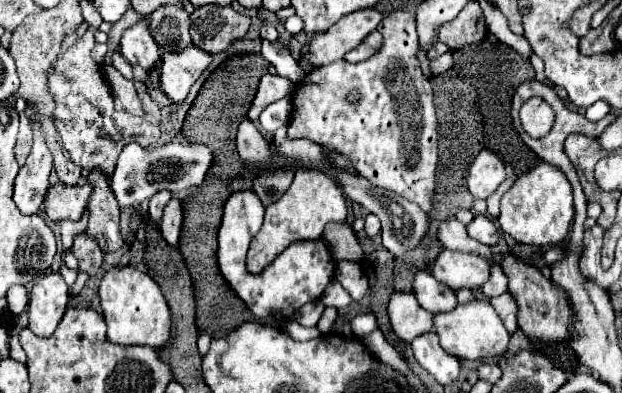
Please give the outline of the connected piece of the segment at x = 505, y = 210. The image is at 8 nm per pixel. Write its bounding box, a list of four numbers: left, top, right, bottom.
[498,162,574,246]

